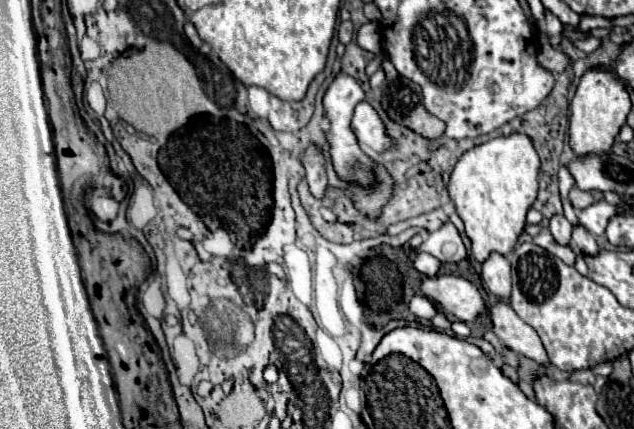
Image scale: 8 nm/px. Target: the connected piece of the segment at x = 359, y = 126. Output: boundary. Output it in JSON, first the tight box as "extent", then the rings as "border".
{"extent":[352,101,392,153],"border":[[[366,101],[358,103],[354,109],[352,131],[362,147],[370,147],[378,153],[386,151],[392,145],[392,139],[384,131],[384,123]]]}

